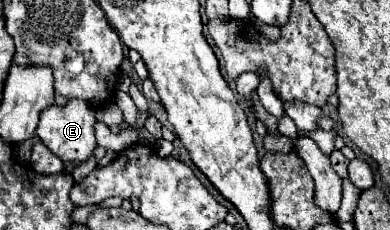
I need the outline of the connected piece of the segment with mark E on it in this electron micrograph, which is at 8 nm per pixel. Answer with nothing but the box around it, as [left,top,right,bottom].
[36,100,96,162]

